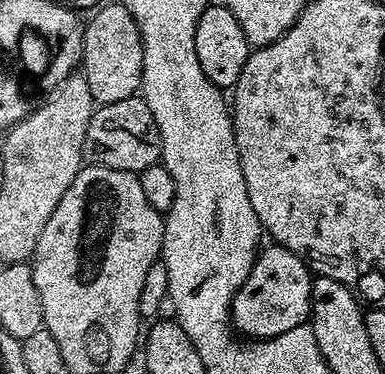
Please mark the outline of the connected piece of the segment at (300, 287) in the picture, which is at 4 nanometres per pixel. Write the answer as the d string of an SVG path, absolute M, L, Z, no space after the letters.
M262 247L258 251L247 278L233 299L231 324L245 338L270 340L272 336L302 327L311 316L314 277L310 265L291 250L272 247Z

